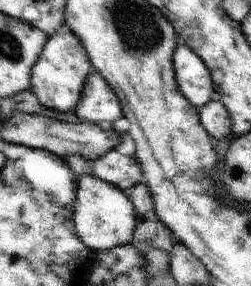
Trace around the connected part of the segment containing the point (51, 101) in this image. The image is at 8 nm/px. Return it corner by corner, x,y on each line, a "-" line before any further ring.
72,32
54,33
45,42
44,48
31,72
31,90
42,106
54,112
73,112
82,98
86,78
94,71
88,53
80,39

